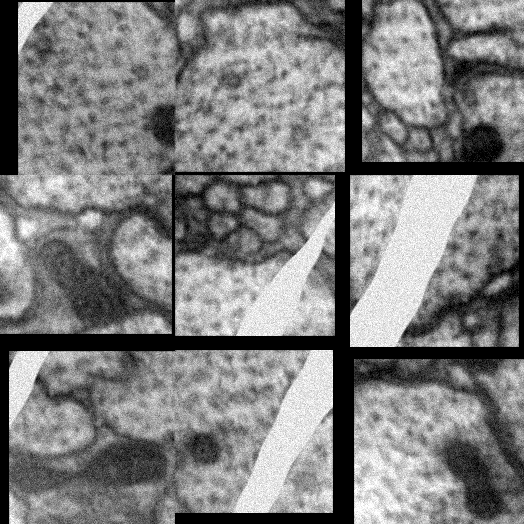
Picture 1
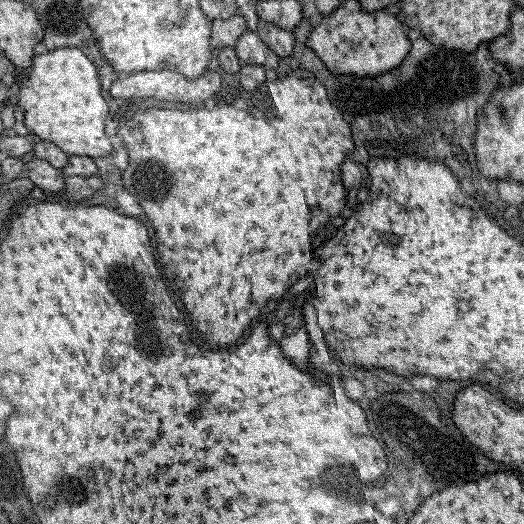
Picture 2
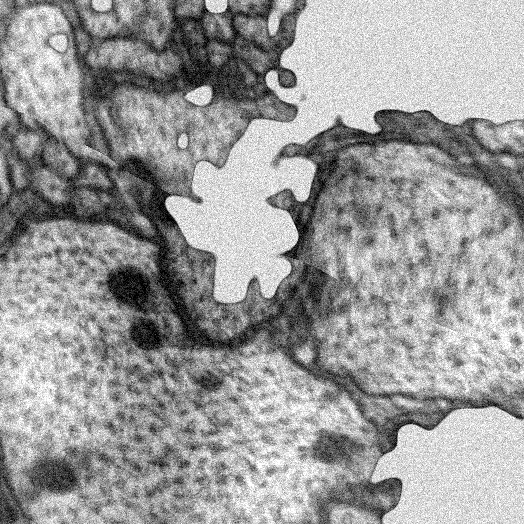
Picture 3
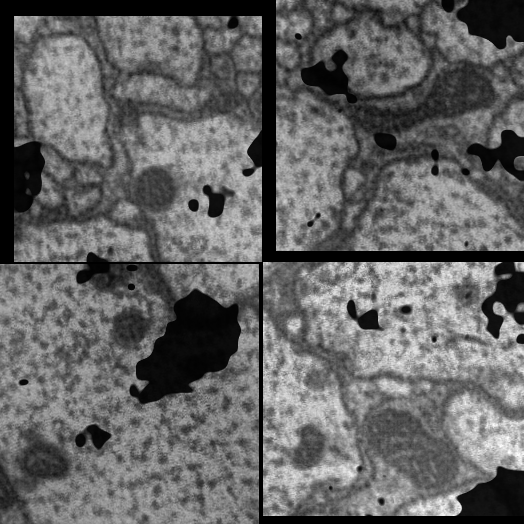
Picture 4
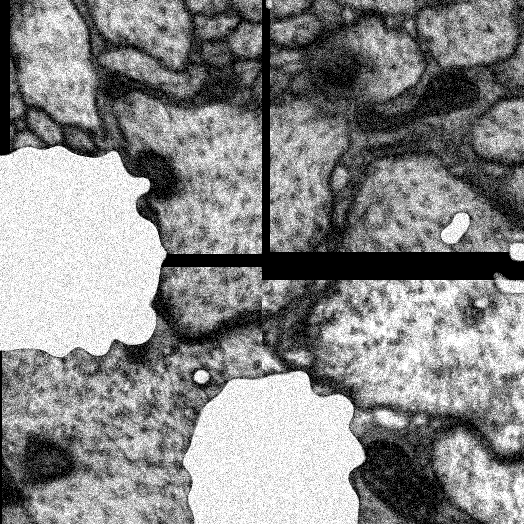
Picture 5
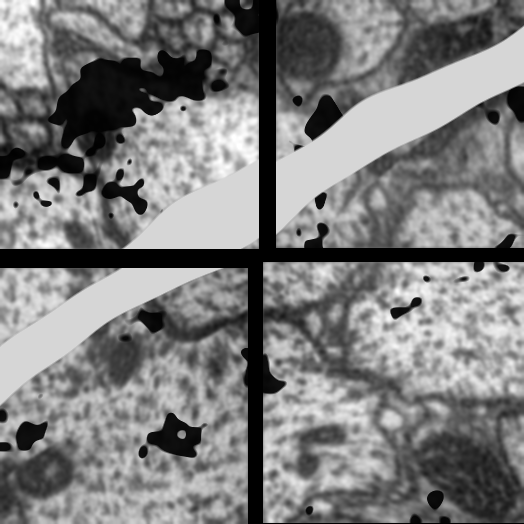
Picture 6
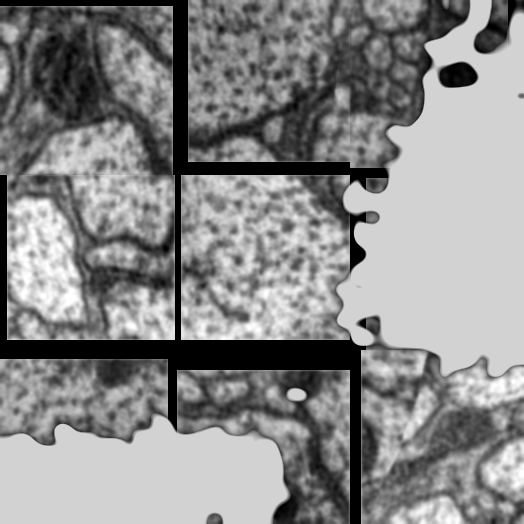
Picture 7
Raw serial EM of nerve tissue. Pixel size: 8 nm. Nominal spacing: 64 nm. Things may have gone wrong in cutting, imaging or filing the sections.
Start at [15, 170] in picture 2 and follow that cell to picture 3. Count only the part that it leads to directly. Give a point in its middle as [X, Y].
[21, 176]

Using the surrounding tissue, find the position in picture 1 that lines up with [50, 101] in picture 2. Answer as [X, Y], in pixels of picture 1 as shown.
[388, 58]

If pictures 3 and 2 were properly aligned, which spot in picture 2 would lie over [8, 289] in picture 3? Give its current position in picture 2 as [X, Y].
[7, 289]

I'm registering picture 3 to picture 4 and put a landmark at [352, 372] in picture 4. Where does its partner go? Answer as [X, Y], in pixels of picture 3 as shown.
[365, 391]

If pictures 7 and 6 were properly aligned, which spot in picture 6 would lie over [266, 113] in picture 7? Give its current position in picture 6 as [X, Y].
[304, 302]

